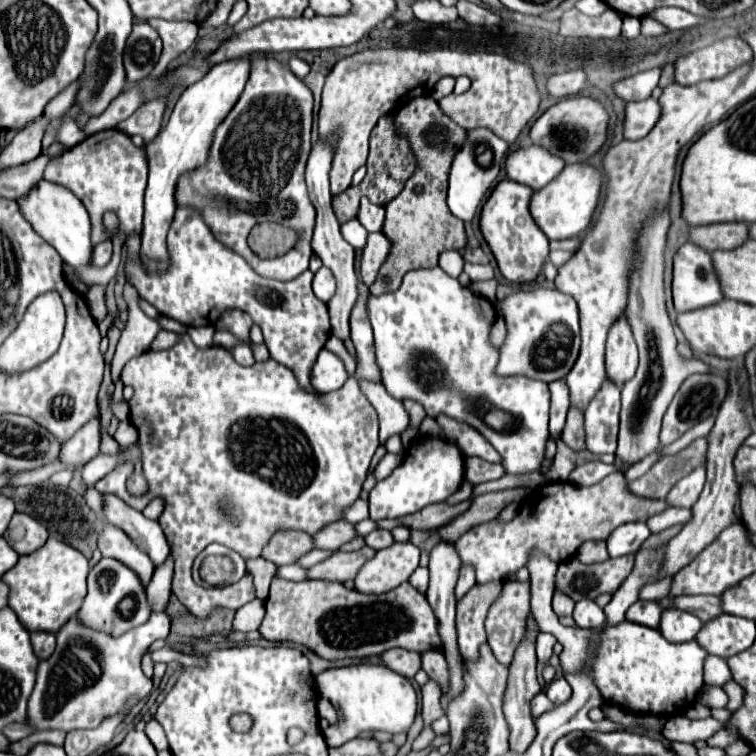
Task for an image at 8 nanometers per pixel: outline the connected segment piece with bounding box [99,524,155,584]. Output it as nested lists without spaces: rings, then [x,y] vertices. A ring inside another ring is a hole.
[[[105,524],[99,538],[99,550],[103,556],[115,558],[127,564],[129,568],[135,568],[143,584],[149,584],[155,564],[151,564],[151,558],[145,552],[141,552],[137,544],[133,544],[133,540],[121,528],[115,528],[113,524]]]

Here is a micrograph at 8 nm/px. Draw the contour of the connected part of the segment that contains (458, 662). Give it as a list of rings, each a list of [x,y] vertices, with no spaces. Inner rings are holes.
[[[439,542],[433,552],[431,552],[431,560],[429,560],[429,572],[431,572],[431,580],[429,580],[429,590],[427,590],[427,600],[435,612],[435,618],[439,622],[439,636],[443,640],[443,652],[445,652],[445,660],[447,660],[447,666],[449,666],[449,686],[447,686],[447,692],[441,696],[441,708],[443,712],[447,712],[451,700],[455,700],[461,692],[463,692],[463,658],[461,658],[461,652],[459,652],[459,646],[457,646],[457,628],[455,628],[455,596],[453,596],[453,590],[455,590],[455,584],[457,584],[457,578],[459,578],[459,556],[455,552],[455,546],[447,544],[447,542]]]

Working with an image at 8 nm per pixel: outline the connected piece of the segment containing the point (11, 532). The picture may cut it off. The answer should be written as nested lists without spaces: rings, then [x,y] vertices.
[[[15,512],[13,520],[11,520],[11,524],[3,536],[11,542],[15,552],[31,554],[47,542],[49,532],[43,524],[39,524],[39,520],[31,518],[29,514]]]

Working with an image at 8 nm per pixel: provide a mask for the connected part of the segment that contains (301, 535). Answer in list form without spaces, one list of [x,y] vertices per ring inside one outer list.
[[[277,530],[263,548],[261,556],[277,566],[283,566],[283,564],[295,564],[297,558],[301,558],[309,550],[313,548],[311,548],[311,536],[307,532]]]

